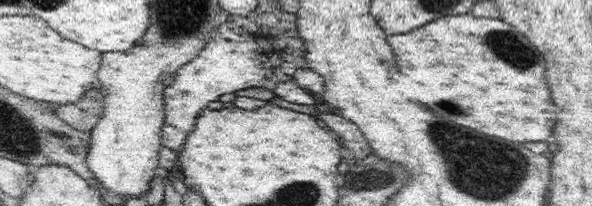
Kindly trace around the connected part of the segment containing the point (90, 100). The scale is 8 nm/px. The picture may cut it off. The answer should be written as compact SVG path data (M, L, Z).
M90 89L77 103L57 106L61 117L75 129L91 132L102 119L105 109L101 90Z

